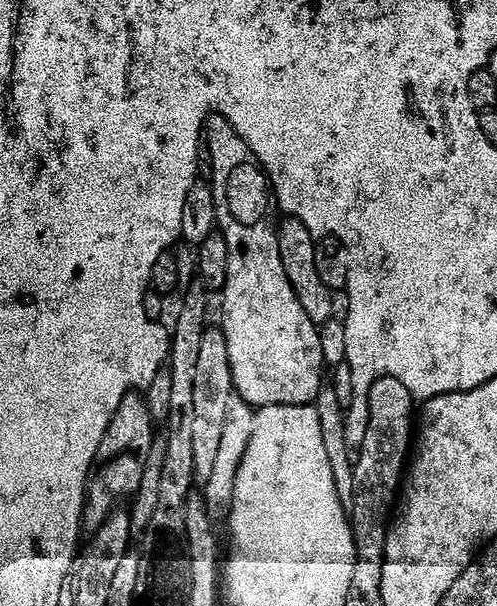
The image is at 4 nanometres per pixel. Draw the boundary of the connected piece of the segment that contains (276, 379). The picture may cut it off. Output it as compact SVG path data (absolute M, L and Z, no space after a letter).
M211 114L206 119L204 127L205 145L210 145L210 166L214 169L214 199L216 200L216 216L218 217L218 230L224 236L226 247L228 248L228 264L226 265L226 288L221 291L222 310L226 313L226 319L220 322L221 329L226 331L228 340L228 358L232 360L232 376L234 377L234 388L237 394L243 398L248 405L261 408L263 406L309 406L315 401L324 384L322 378L322 338L318 335L319 327L308 318L304 308L301 307L300 300L297 299L293 286L285 275L283 261L280 258L280 246L277 243L278 228L280 223L279 215L276 213L276 203L270 189L270 179L266 177L266 171L258 163L258 157L248 148L248 144L242 139L241 134L232 128L232 124L222 114Z

